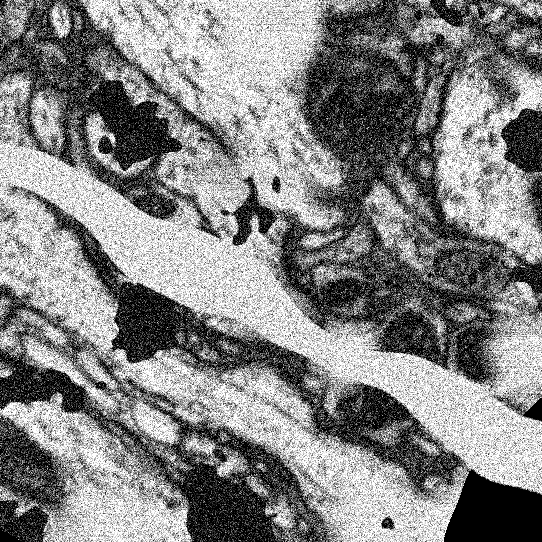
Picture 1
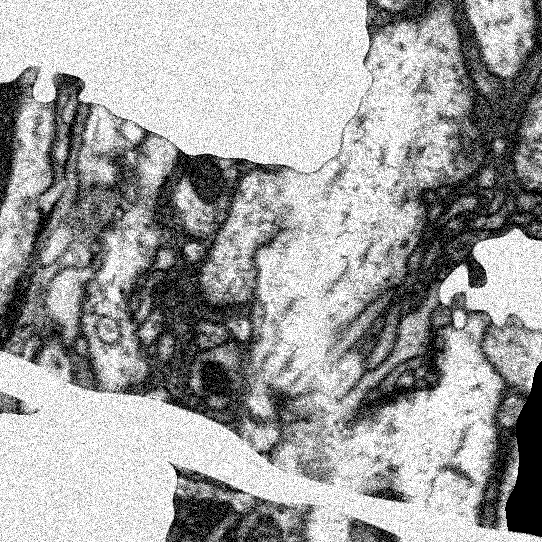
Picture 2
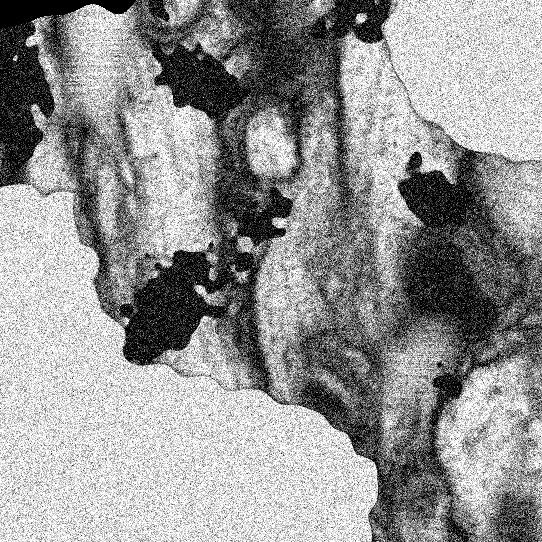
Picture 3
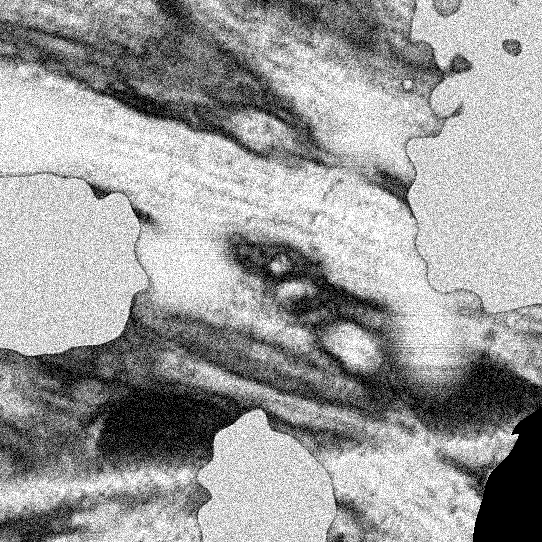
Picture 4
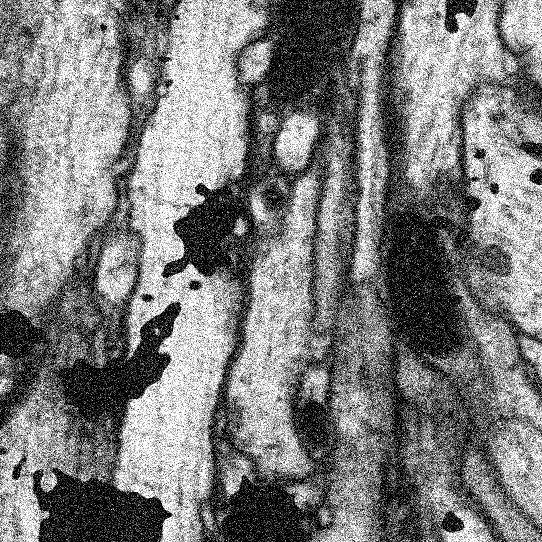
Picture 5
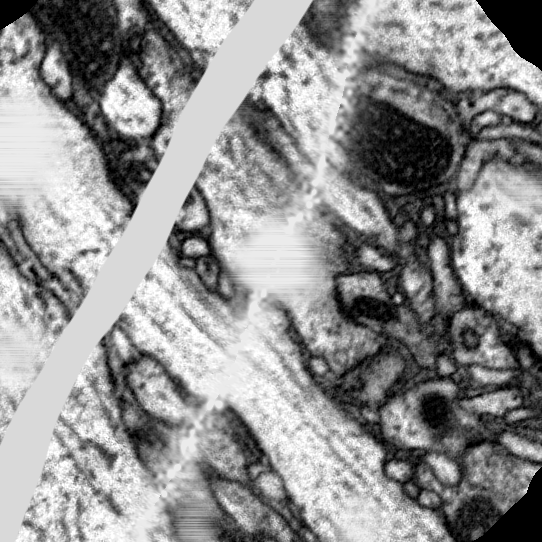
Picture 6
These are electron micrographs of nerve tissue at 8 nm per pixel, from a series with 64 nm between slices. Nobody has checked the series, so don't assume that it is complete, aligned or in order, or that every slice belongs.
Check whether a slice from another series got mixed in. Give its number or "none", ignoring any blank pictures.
none

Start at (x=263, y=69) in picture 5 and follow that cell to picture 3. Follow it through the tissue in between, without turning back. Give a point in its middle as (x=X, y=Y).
(x=234, y=67)

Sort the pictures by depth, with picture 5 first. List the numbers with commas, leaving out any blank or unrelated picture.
5, 4, 6, 3, 1, 2

